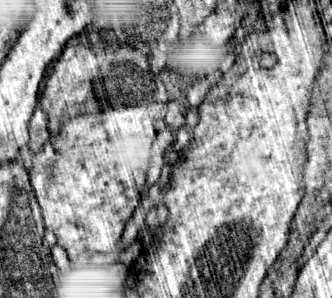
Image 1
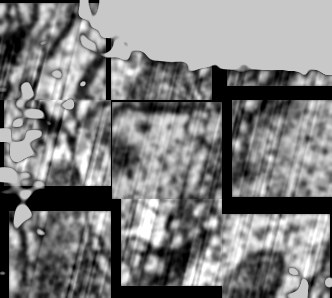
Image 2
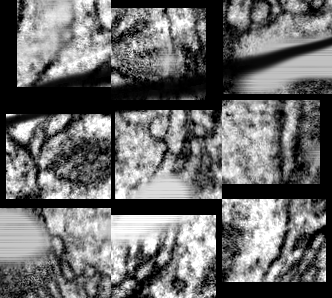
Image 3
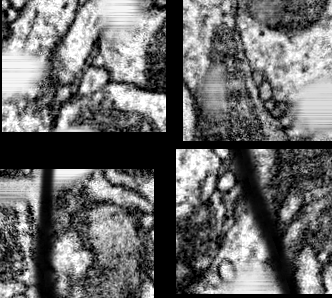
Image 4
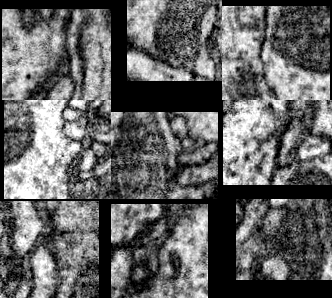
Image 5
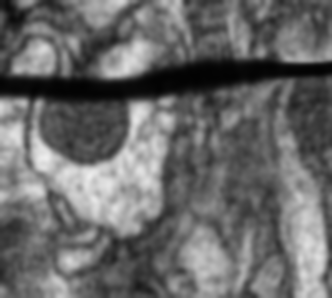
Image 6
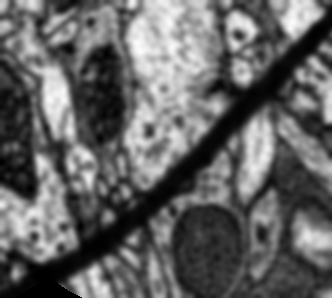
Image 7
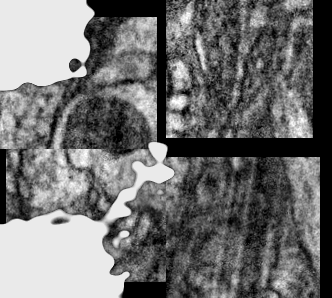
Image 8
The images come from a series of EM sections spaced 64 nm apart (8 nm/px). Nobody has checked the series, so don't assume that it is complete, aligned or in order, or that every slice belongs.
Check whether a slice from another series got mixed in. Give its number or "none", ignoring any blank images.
7

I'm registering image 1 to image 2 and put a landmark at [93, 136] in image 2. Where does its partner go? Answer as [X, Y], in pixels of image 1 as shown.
[47, 152]

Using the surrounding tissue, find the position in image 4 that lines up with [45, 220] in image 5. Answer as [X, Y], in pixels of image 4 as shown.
[69, 213]

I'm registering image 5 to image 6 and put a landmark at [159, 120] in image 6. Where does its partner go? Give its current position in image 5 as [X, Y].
[65, 133]

